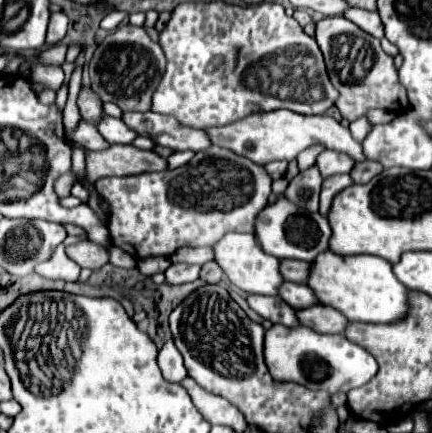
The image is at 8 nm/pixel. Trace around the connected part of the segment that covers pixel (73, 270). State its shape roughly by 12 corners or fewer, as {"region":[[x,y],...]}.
{"region":[[57,246],[47,262],[37,264],[37,274],[51,280],[77,280],[81,268]]}

